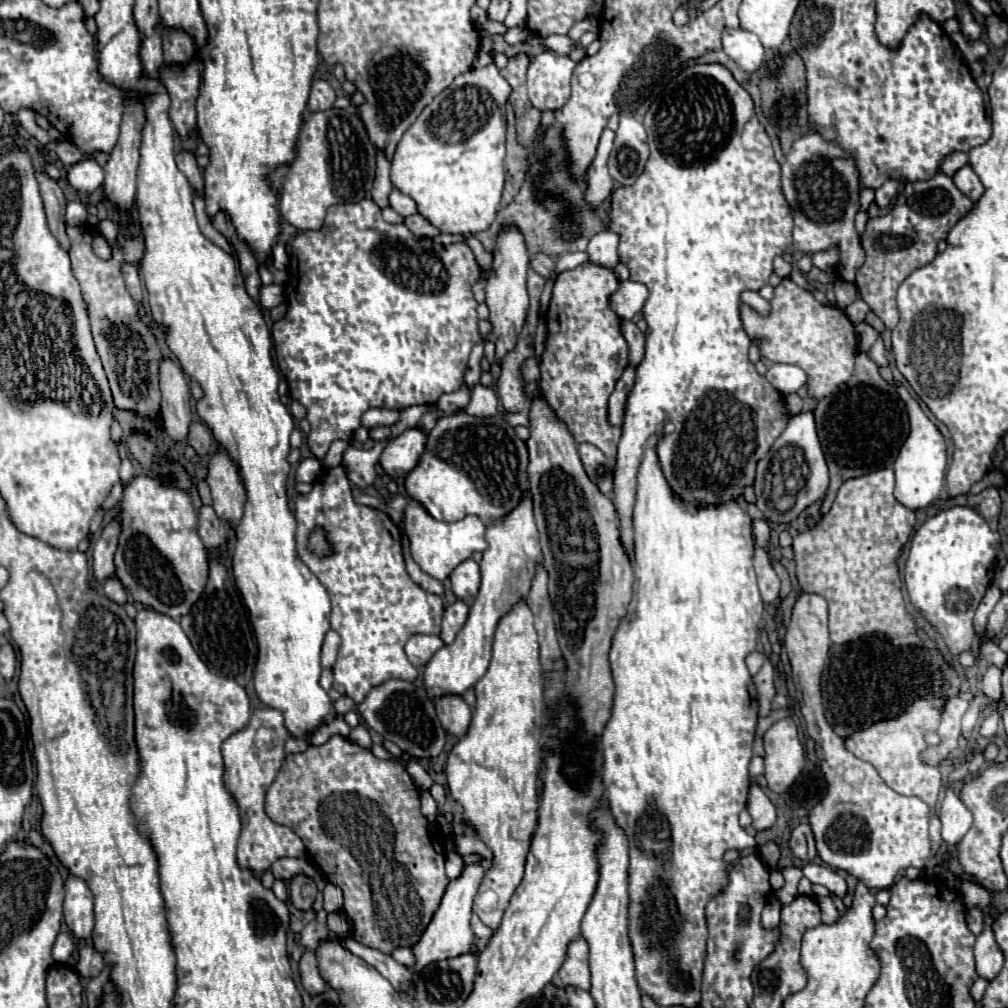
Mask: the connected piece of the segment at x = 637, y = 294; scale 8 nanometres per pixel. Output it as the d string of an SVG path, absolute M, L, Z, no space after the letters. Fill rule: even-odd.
M624 281L620 289L612 295L610 305L622 319L632 319L646 303L648 287L636 281Z

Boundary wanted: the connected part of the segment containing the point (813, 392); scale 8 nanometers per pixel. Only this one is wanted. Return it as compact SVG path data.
M788 277L774 287L774 299L770 305L770 313L760 315L746 303L740 303L742 327L750 339L758 339L758 349L764 359L770 363L790 363L804 369L810 377L808 395L814 399L830 395L840 383L852 377L858 335L842 309L818 303L812 293L800 289Z

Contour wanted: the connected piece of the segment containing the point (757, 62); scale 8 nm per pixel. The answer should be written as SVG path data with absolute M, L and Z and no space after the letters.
M740 27L722 31L722 49L746 73L756 71L764 61L764 47L760 39Z

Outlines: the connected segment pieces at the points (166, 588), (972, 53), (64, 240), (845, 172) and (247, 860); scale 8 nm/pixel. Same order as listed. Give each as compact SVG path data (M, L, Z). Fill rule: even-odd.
M136 477L124 487L120 515L122 533L114 555L118 579L136 603L178 621L200 599L208 581L208 553L196 533L196 509L188 491L168 487L154 477Z
M962 33L952 35L952 41L954 41L954 45L958 47L960 57L962 57L964 61L968 61L968 63L978 61L980 57L984 57L990 51L988 45L982 43L982 41L966 41Z
M36 173L36 179L40 183L40 193L44 199L44 209L48 217L48 227L52 235L58 239L60 247L64 251L70 249L70 239L66 235L66 223L64 223L64 209L66 209L66 199L62 189L54 179L50 179L46 173Z
M810 133L794 141L782 165L782 193L794 215L794 249L802 253L824 251L830 245L842 249L838 273L846 281L854 281L856 271L864 263L864 249L854 231L854 217L860 209L860 179L854 161L836 145L824 141L818 133Z
M256 709L250 717L250 723L230 735L222 743L222 755L226 763L226 785L236 797L242 815L242 829L237 845L237 859L240 867L252 869L256 875L262 875L274 863L274 857L306 857L306 847L302 839L284 825L268 819L264 811L264 797L272 779L278 775L278 769L284 763L284 743L288 739L288 731L284 727L284 717L274 709Z

